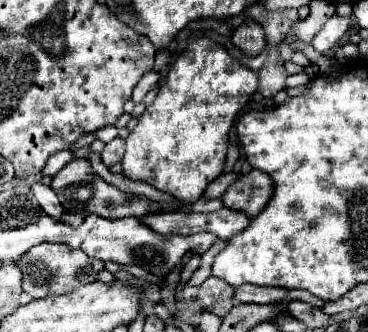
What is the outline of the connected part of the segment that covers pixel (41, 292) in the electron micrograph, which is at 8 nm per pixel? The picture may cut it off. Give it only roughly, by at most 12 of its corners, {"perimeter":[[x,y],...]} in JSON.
{"perimeter":[[41,244],[17,262],[33,298],[97,282],[105,262]]}

